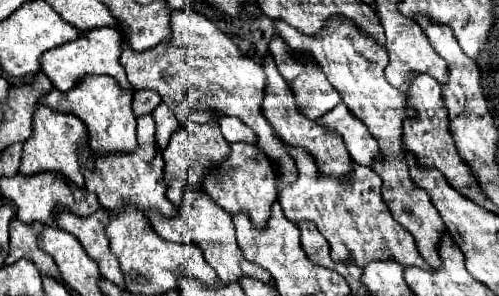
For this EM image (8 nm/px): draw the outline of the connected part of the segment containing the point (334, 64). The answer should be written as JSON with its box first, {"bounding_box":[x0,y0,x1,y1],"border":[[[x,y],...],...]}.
{"bounding_box":[276,16,446,268],"border":[[[336,16],[330,20],[326,30],[318,36],[304,36],[280,20],[276,24],[278,24],[276,30],[286,40],[286,44],[314,60],[314,64],[326,74],[328,82],[338,90],[348,110],[374,136],[374,140],[378,142],[382,160],[374,162],[372,170],[380,174],[384,182],[382,198],[390,214],[414,236],[418,252],[426,258],[426,262],[432,268],[442,266],[442,260],[438,258],[438,238],[442,238],[442,230],[446,230],[446,226],[440,214],[434,210],[434,204],[430,202],[428,194],[420,186],[414,186],[410,178],[410,168],[402,150],[402,130],[404,130],[404,122],[414,118],[414,112],[406,106],[406,94],[390,86],[390,82],[386,82],[386,76],[384,76],[384,68],[388,62],[386,50],[374,46],[374,42],[366,34],[362,34],[356,26]]]}

